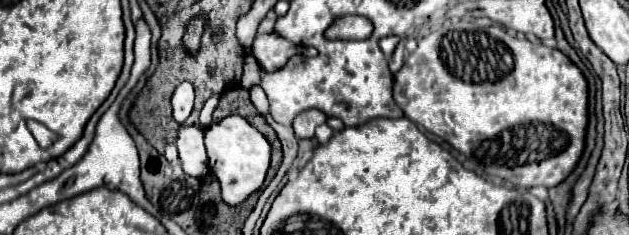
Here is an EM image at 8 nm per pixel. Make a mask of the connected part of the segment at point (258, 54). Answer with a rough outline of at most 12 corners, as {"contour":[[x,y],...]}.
{"contour":[[275,33],[257,35],[253,55],[277,71],[297,47]]}

